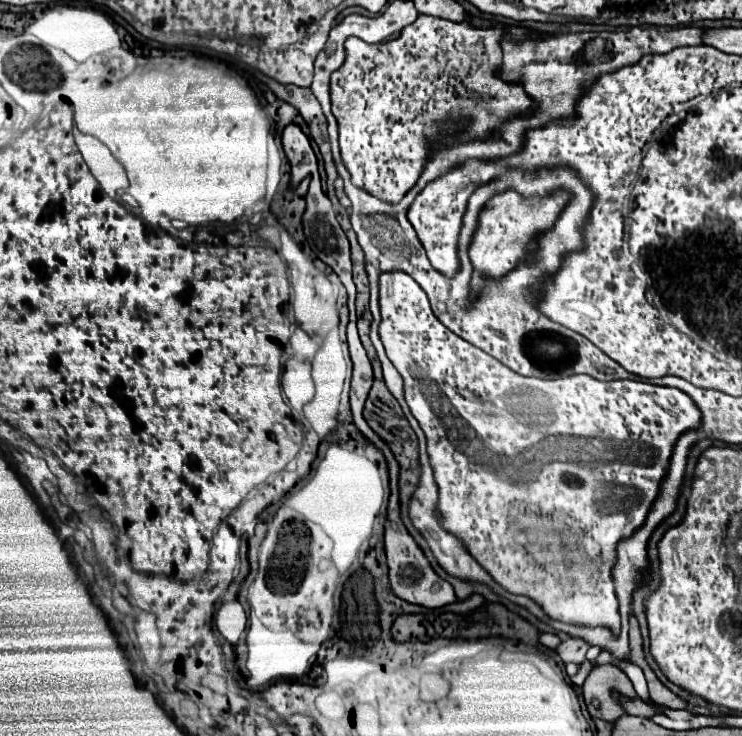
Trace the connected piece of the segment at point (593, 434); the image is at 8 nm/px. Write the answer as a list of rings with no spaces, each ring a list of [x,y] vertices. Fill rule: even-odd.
[[[402,270],[382,272],[378,278],[378,286],[380,286],[378,296],[380,296],[380,314],[382,314],[378,334],[386,348],[386,356],[390,358],[390,362],[396,366],[396,370],[404,378],[406,404],[412,416],[418,420],[428,442],[426,450],[430,456],[430,466],[434,470],[434,482],[438,484],[436,512],[440,516],[440,526],[446,532],[460,538],[466,552],[494,578],[494,582],[498,582],[510,594],[520,594],[520,596],[534,600],[548,618],[560,620],[566,624],[576,624],[576,626],[592,626],[592,628],[604,626],[612,630],[614,636],[618,636],[620,634],[620,612],[618,612],[618,596],[612,584],[612,568],[616,564],[614,562],[616,546],[620,540],[630,538],[638,528],[644,526],[652,504],[660,496],[660,484],[668,476],[668,464],[670,464],[672,450],[678,438],[684,432],[698,430],[702,426],[702,412],[696,406],[696,402],[678,388],[654,386],[654,384],[636,382],[636,380],[598,382],[582,374],[556,378],[556,380],[518,376],[510,368],[502,366],[496,358],[474,348],[466,340],[452,334],[444,324],[440,324],[438,318],[434,318],[426,292],[406,272]]]

